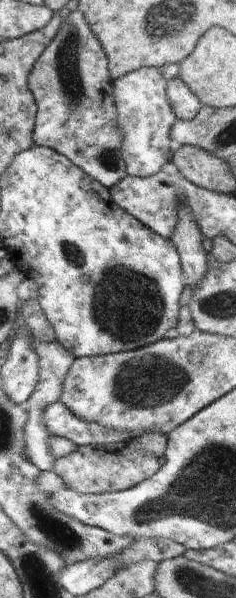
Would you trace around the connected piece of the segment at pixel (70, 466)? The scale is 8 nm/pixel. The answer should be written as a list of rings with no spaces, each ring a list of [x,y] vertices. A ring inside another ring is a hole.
[[[115,442],[106,446],[102,445],[84,445],[77,446],[75,451],[67,455],[58,457],[54,463],[52,471],[57,473],[67,483],[72,490],[84,494],[102,494],[105,492],[114,492],[119,490],[126,490],[144,479],[151,477],[159,468],[159,456],[147,448],[138,446],[137,442]]]

